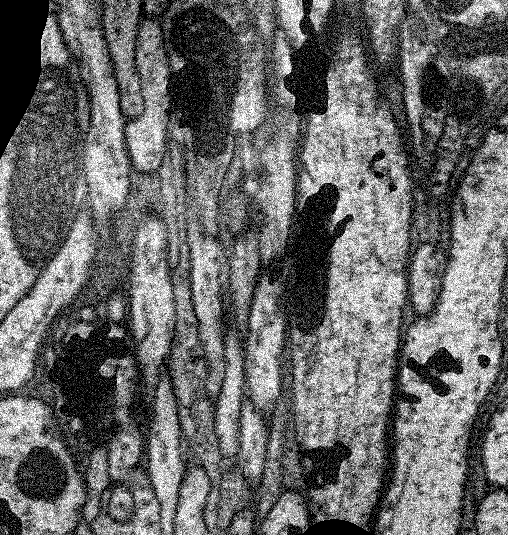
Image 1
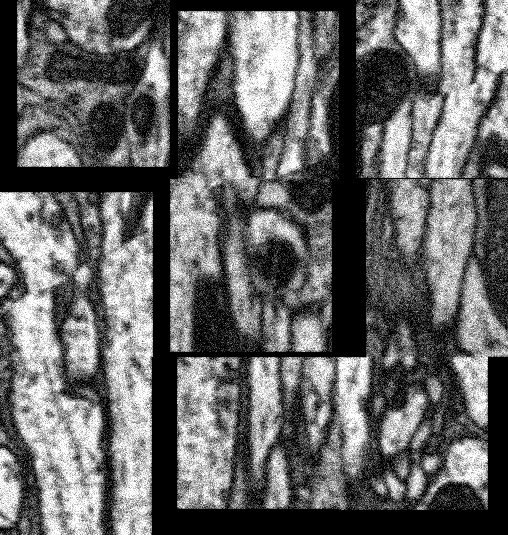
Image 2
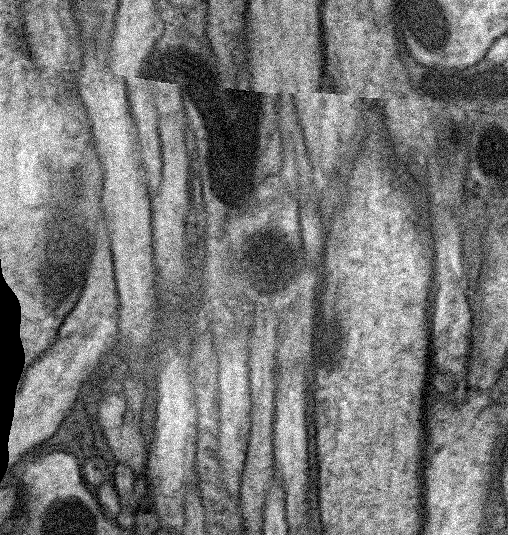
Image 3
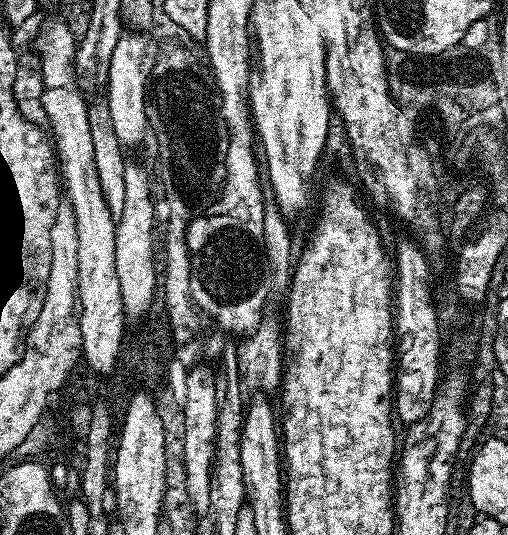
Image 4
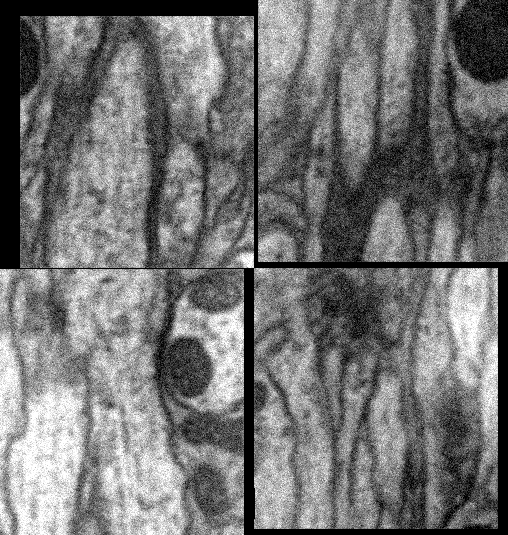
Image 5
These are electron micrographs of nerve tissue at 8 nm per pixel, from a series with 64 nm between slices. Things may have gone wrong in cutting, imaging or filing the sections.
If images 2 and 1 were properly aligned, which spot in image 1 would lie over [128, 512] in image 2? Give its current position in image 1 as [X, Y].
[374, 462]

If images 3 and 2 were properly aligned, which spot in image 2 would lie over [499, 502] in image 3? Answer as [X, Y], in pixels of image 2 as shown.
[28, 505]

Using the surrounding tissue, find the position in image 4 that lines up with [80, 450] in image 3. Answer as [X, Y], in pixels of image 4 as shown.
[49, 459]

